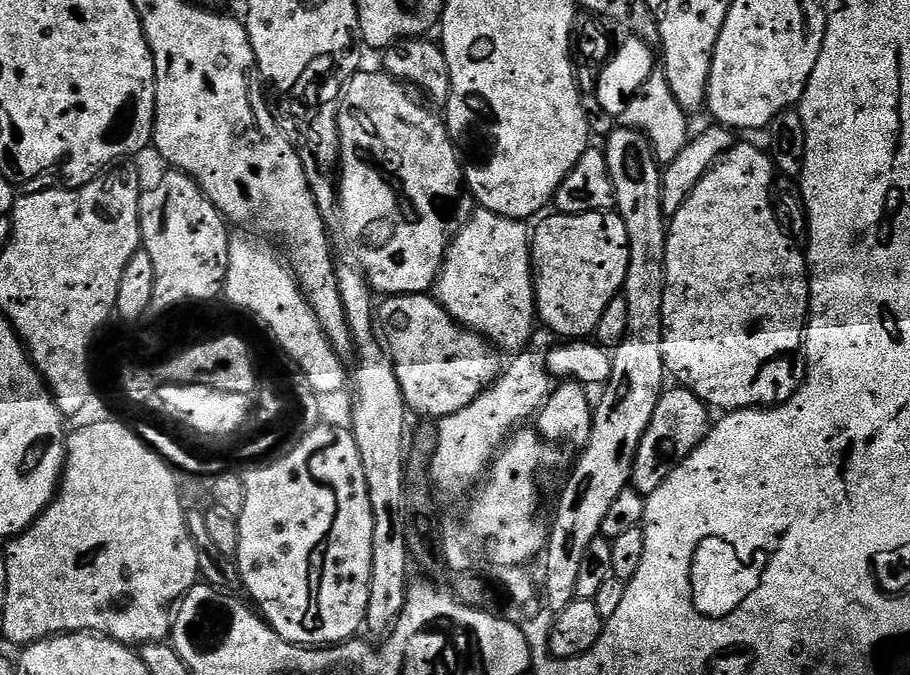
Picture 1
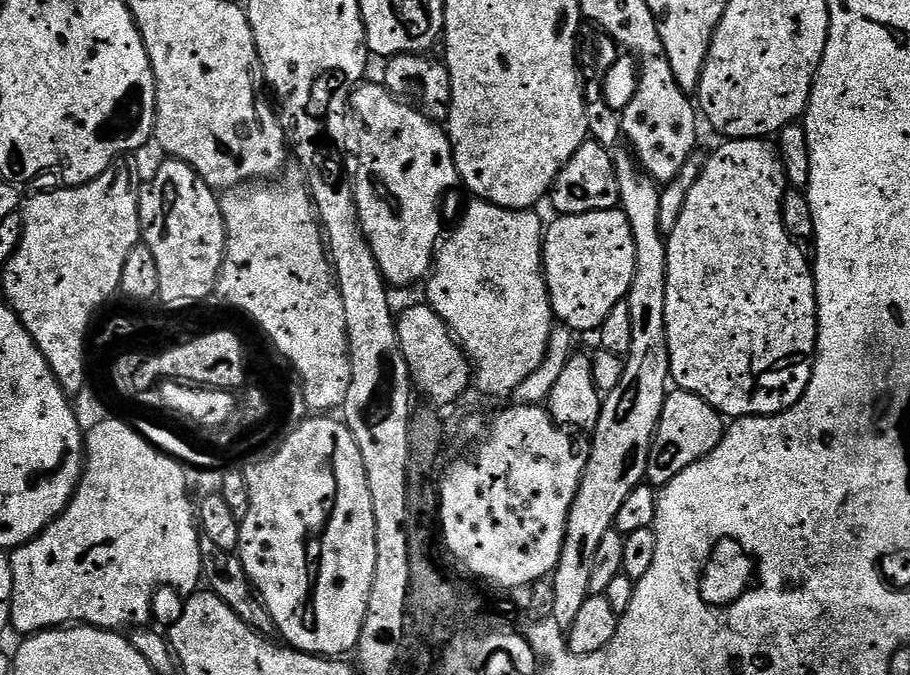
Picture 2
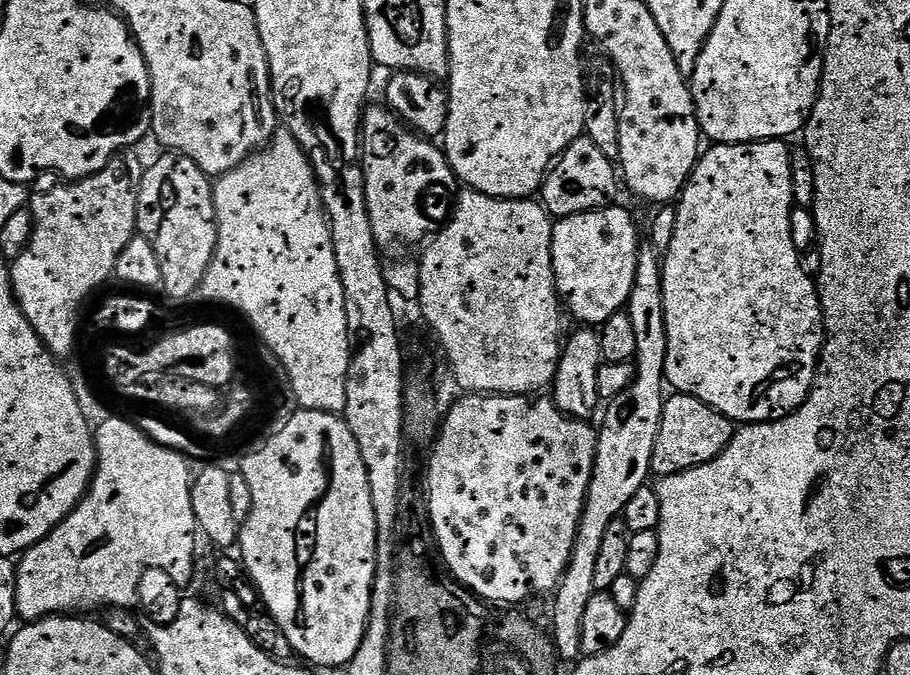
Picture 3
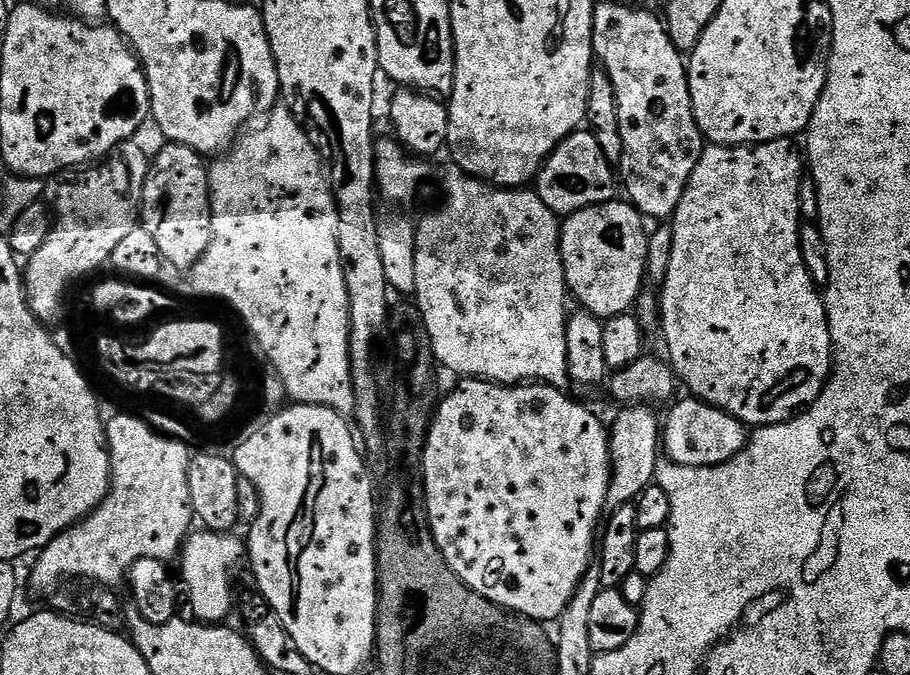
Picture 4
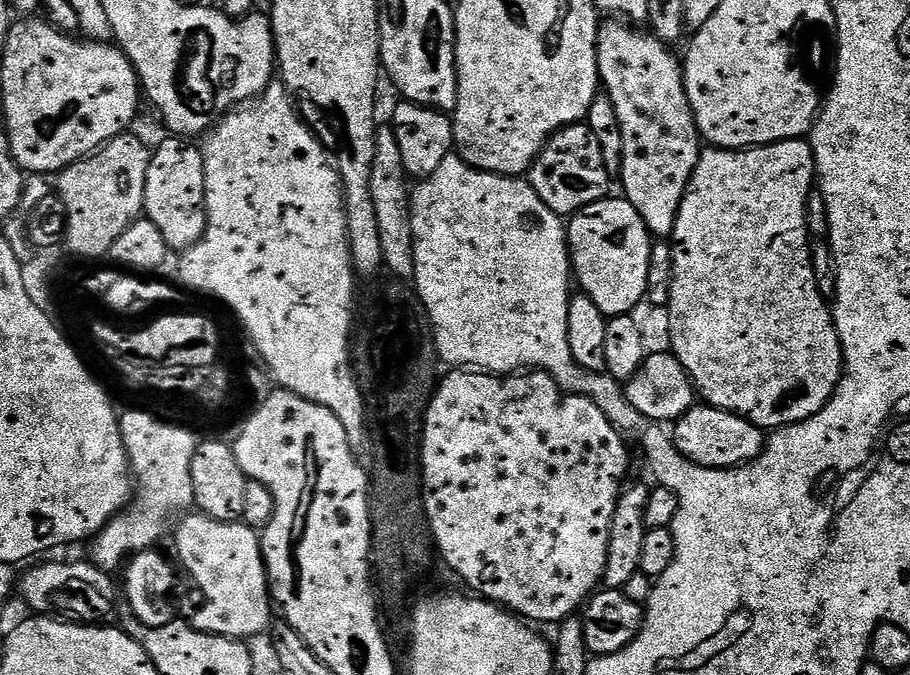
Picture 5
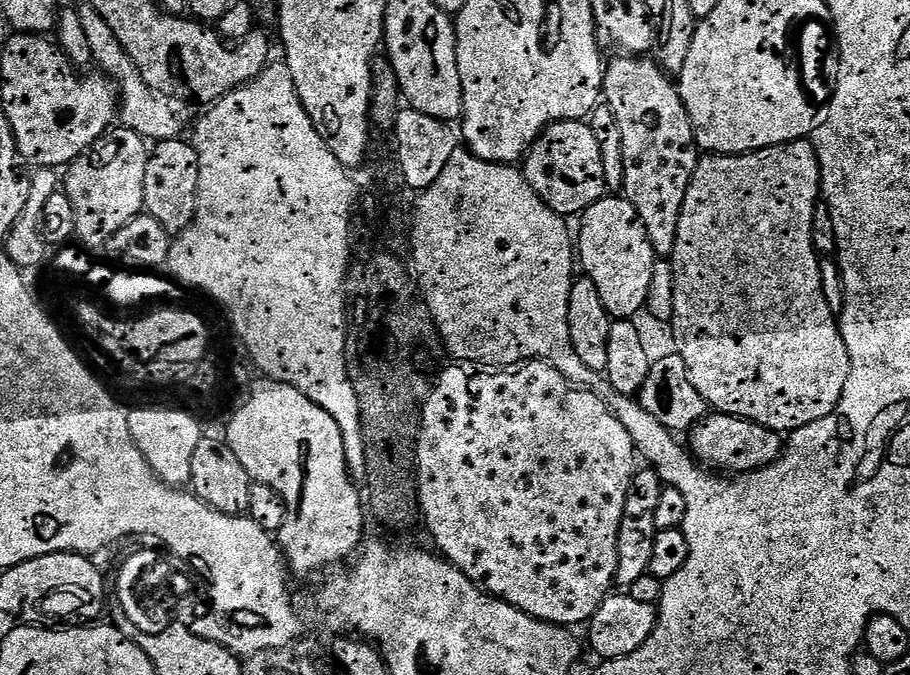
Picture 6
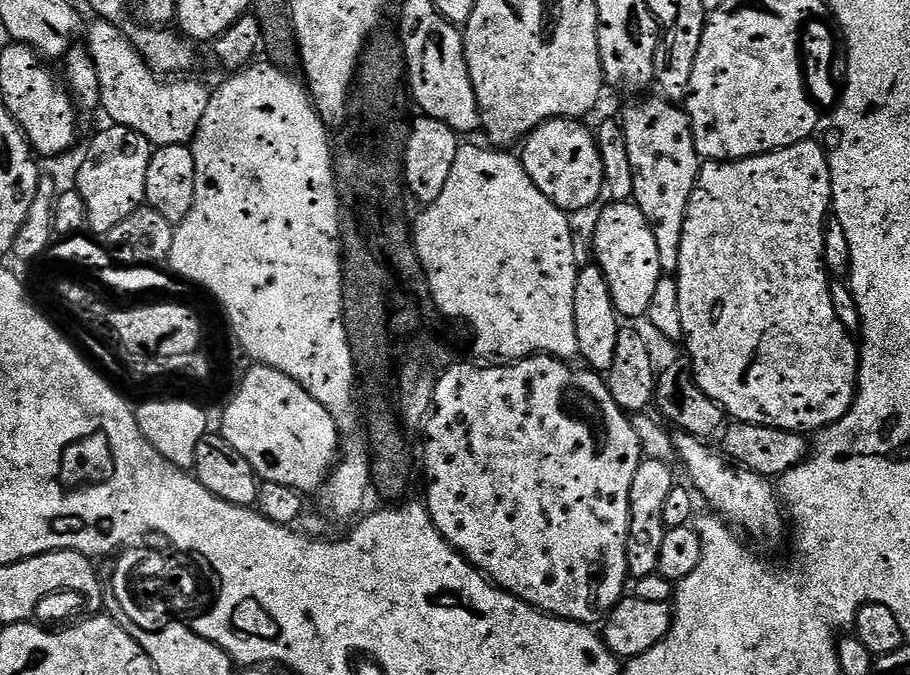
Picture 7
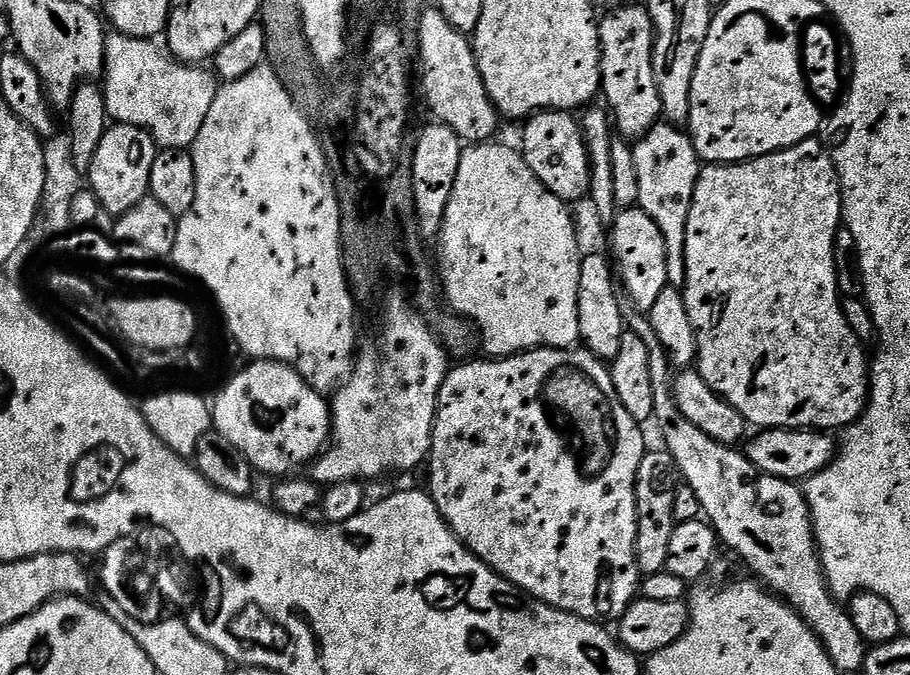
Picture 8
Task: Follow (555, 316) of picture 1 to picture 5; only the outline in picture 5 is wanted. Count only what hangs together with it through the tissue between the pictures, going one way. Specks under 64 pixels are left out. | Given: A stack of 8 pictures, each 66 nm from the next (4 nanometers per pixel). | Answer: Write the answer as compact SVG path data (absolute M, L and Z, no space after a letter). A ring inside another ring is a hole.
M605 198L594 202L590 210L573 215L567 221L568 251L572 257L572 271L575 283L580 283L579 291L590 297L594 304L602 310L606 317L627 316L635 313L636 307L645 303L648 294L648 275L652 261L652 246L654 237L648 231L646 222L634 210L627 198L612 200Z

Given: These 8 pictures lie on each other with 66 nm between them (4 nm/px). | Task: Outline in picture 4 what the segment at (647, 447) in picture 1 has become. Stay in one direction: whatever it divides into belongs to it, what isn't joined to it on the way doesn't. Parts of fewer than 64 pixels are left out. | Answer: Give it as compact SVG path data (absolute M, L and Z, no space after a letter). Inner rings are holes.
M677 399L668 412L668 420L666 416L663 421L662 452L667 459L678 466L705 468L734 458L747 446L750 432L737 416L723 412L705 400L687 399Z

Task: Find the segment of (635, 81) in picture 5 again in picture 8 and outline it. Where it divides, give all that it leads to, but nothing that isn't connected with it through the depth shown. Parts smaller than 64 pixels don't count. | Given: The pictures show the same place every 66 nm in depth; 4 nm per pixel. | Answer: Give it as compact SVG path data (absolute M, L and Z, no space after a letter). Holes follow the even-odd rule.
M657 122L645 136L639 137L631 145L634 167L638 176L637 205L662 230L666 242L666 274L671 287L683 289L686 270L684 251L686 250L686 222L694 198L694 186L700 177L702 161L692 144L692 137L683 127Z

